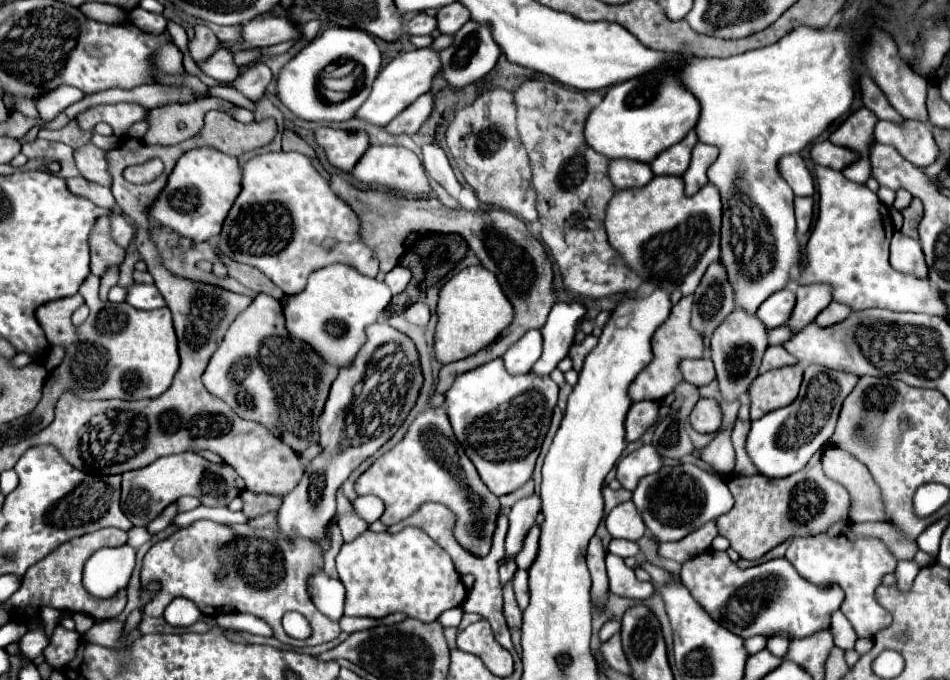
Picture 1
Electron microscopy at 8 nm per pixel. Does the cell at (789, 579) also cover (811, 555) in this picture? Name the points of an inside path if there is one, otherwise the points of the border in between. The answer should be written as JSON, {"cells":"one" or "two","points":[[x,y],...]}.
{"cells":"two","points":[[785,558],[806,581],[822,587],[840,586],[841,590],[845,593],[840,610]]}

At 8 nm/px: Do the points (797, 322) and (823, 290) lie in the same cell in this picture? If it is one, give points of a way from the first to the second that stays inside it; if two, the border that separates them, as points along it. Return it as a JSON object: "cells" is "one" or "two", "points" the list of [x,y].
{"cells":"one","points":[[804,303]]}

